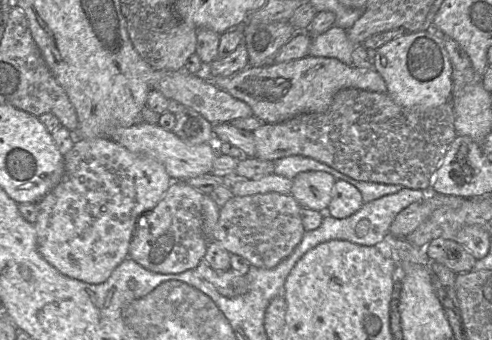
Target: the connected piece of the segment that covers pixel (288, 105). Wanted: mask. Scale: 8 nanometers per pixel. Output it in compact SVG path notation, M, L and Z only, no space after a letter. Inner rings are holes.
M307 55L301 59L247 68L227 77L209 76L216 87L247 103L253 116L263 123L281 123L302 113L322 113L331 105L334 95L346 88L386 93L387 86L375 69L348 66L335 58Z

